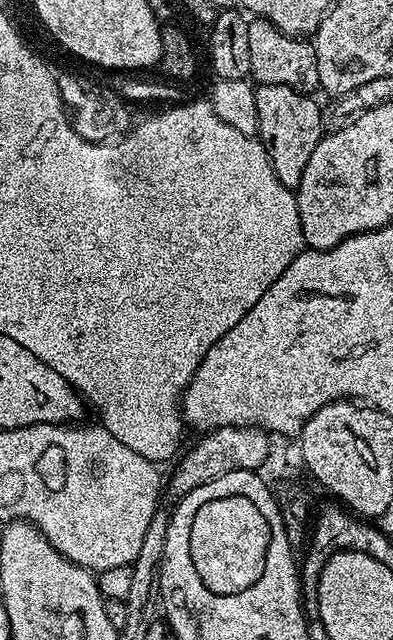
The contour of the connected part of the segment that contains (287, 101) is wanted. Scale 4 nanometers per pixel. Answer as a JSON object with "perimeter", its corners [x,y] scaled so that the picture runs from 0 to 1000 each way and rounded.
{"perimeter":[[[712,131],[654,133],[649,142],[656,220],[677,231],[677,244],[692,253],[697,275],[707,275],[718,288],[748,294],[768,281],[768,267],[779,264],[779,250],[789,250],[789,238],[799,238],[819,214],[814,166],[802,159],[802,152],[761,147]]]}

